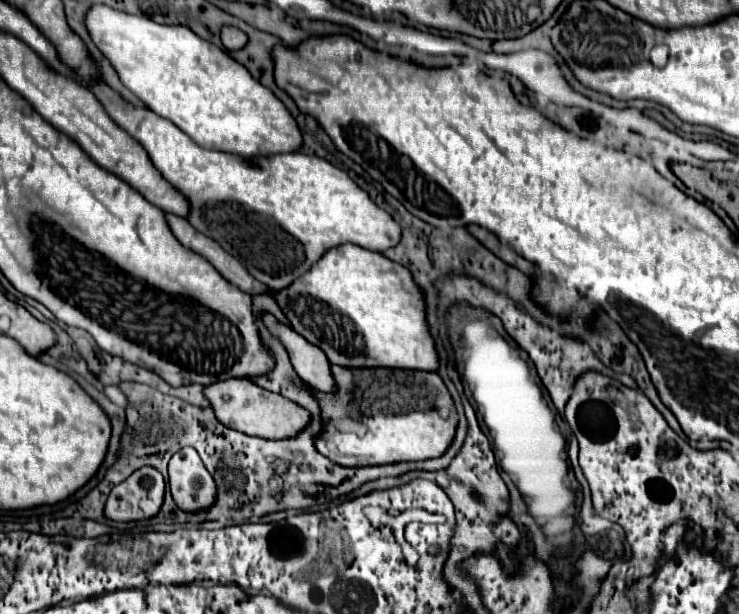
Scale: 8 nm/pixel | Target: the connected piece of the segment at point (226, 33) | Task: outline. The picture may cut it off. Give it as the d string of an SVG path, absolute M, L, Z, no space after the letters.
M222 27L220 37L222 37L222 45L228 51L236 51L236 49L246 47L246 33L238 31L236 27Z

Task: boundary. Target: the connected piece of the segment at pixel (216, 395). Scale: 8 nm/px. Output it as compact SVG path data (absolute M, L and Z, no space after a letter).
M226 379L218 381L214 385L206 387L206 397L210 399L216 417L220 423L224 423L230 429L236 429L240 433L252 435L252 437L262 437L262 439L290 439L298 435L300 431L306 429L310 423L310 413L300 407L298 403L292 403L290 399L270 393L250 379Z

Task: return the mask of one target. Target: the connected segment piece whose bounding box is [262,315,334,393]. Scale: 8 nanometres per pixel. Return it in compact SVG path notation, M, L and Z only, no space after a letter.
M264 315L262 321L272 333L276 333L282 339L282 343L290 353L292 367L302 381L306 381L316 391L326 391L326 393L334 391L334 375L330 371L330 361L320 347L308 343L294 329L278 323L272 315Z

